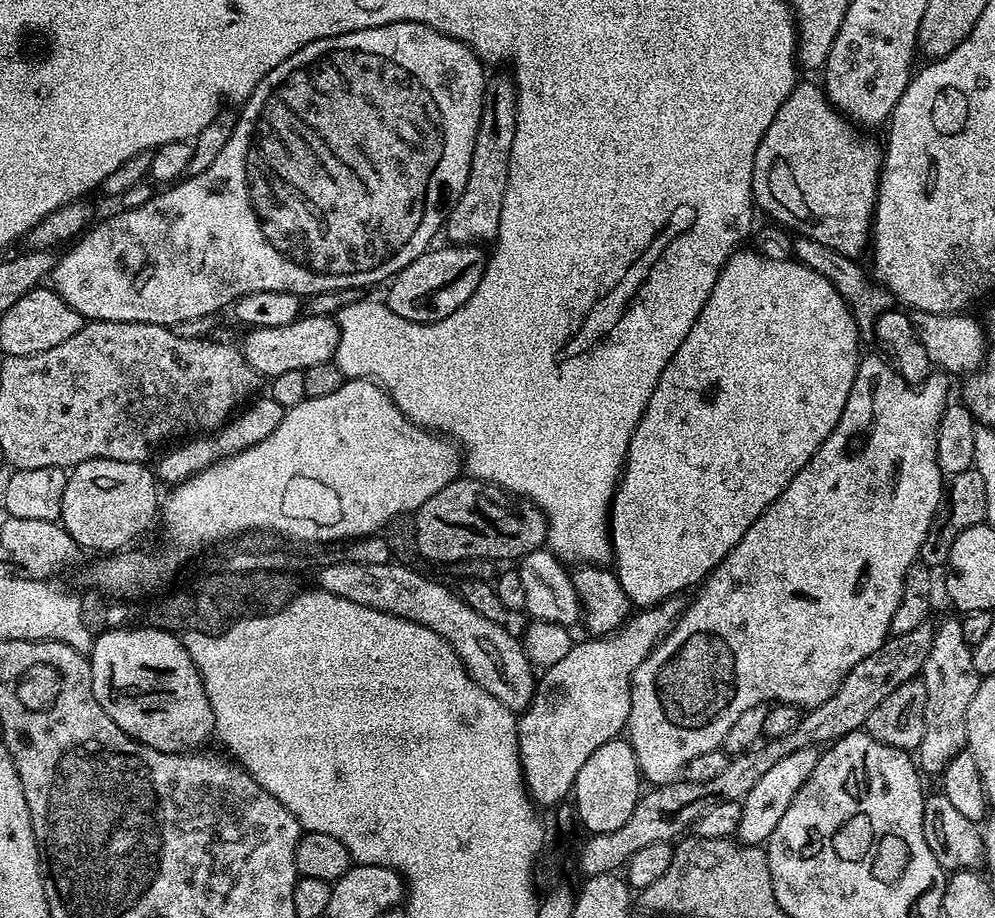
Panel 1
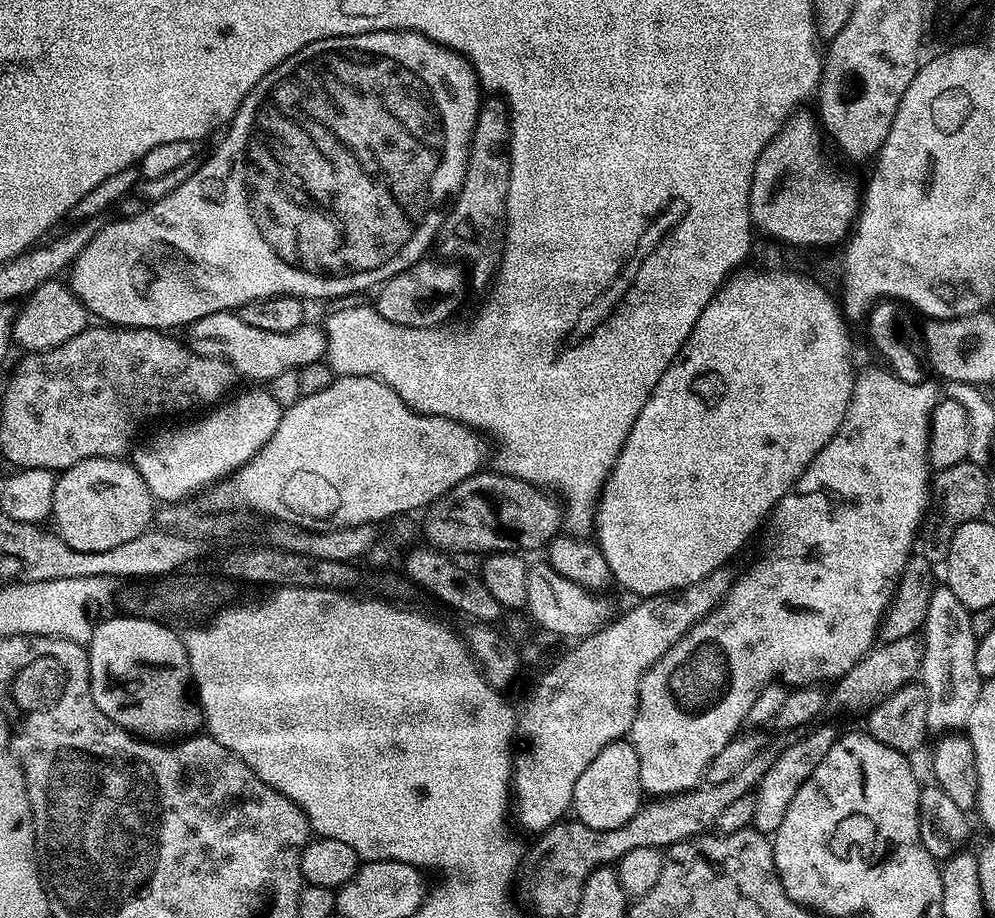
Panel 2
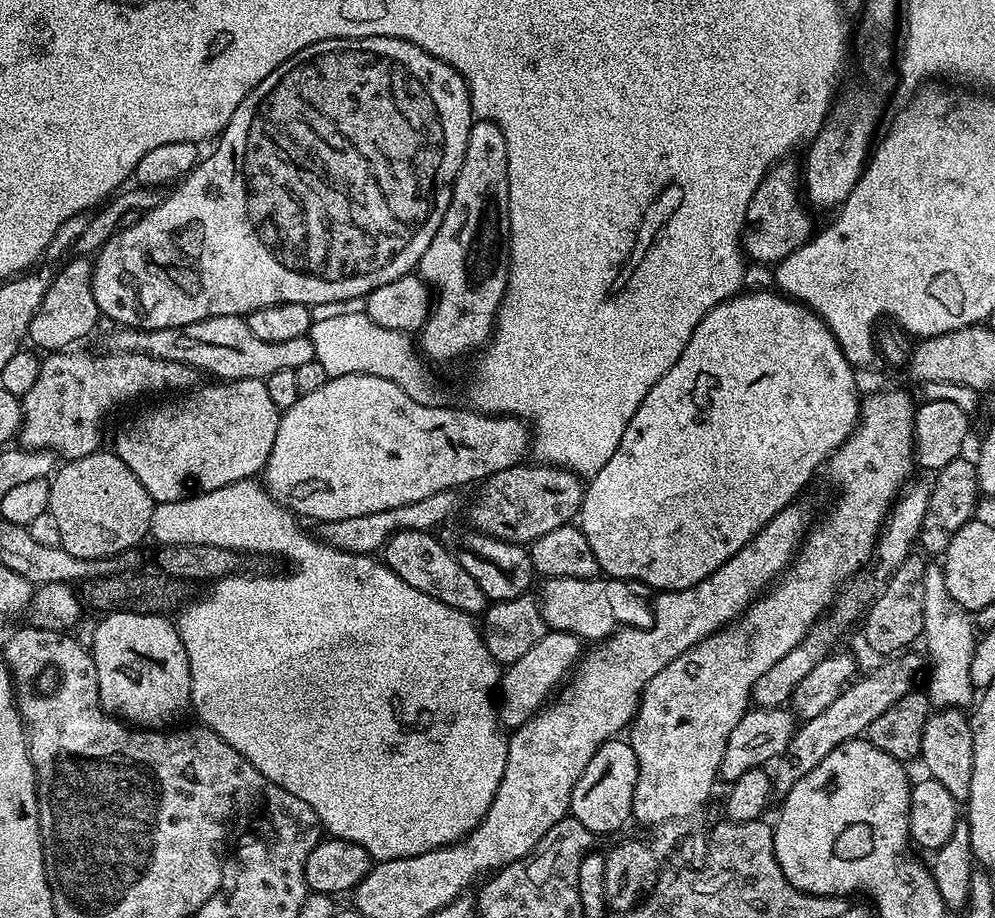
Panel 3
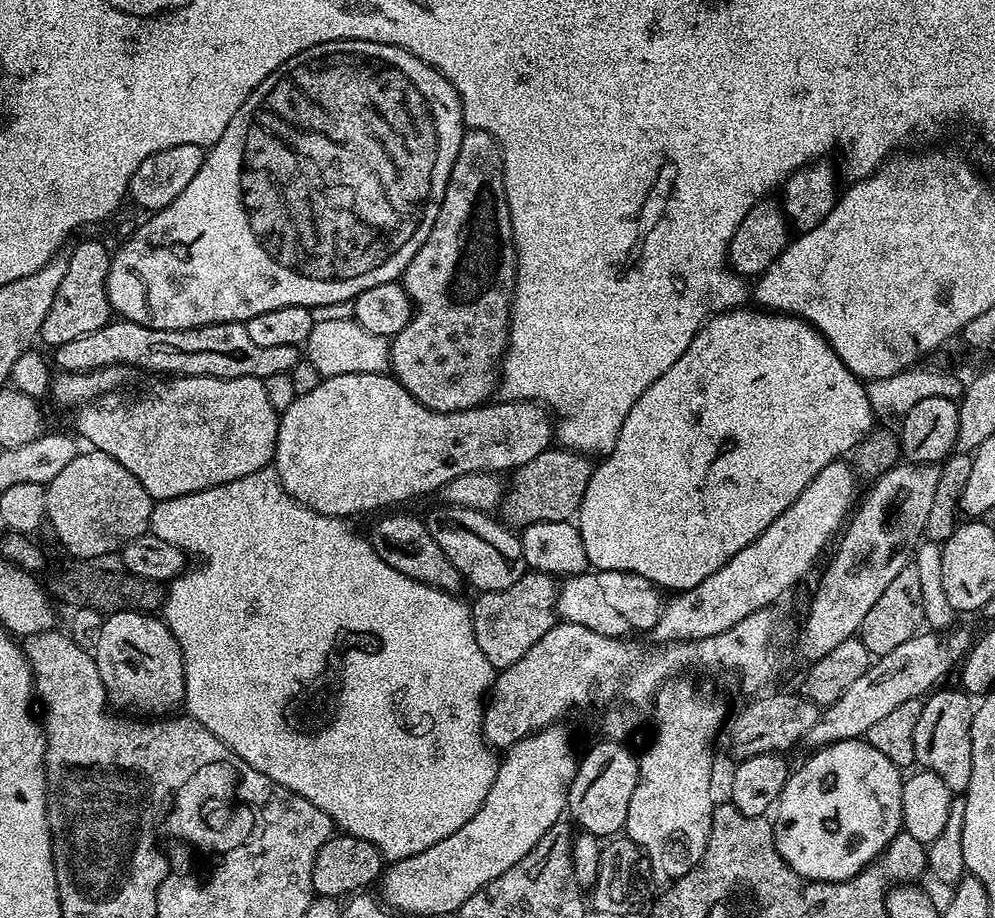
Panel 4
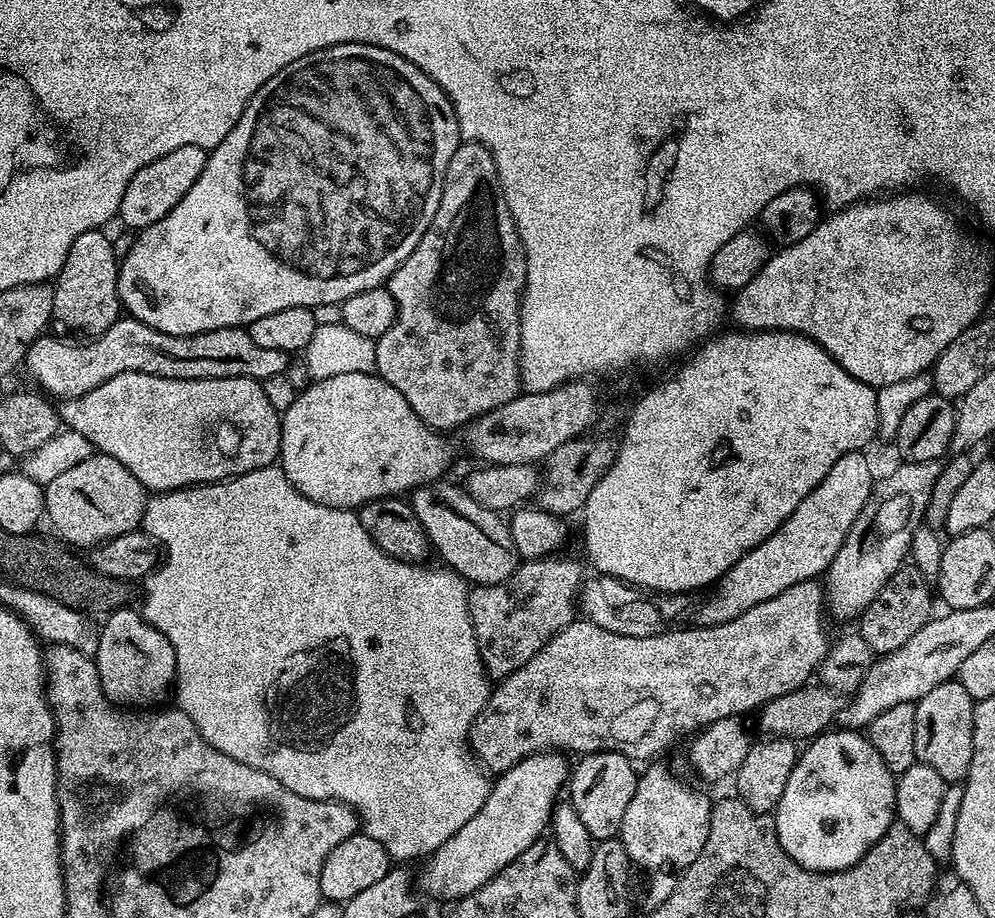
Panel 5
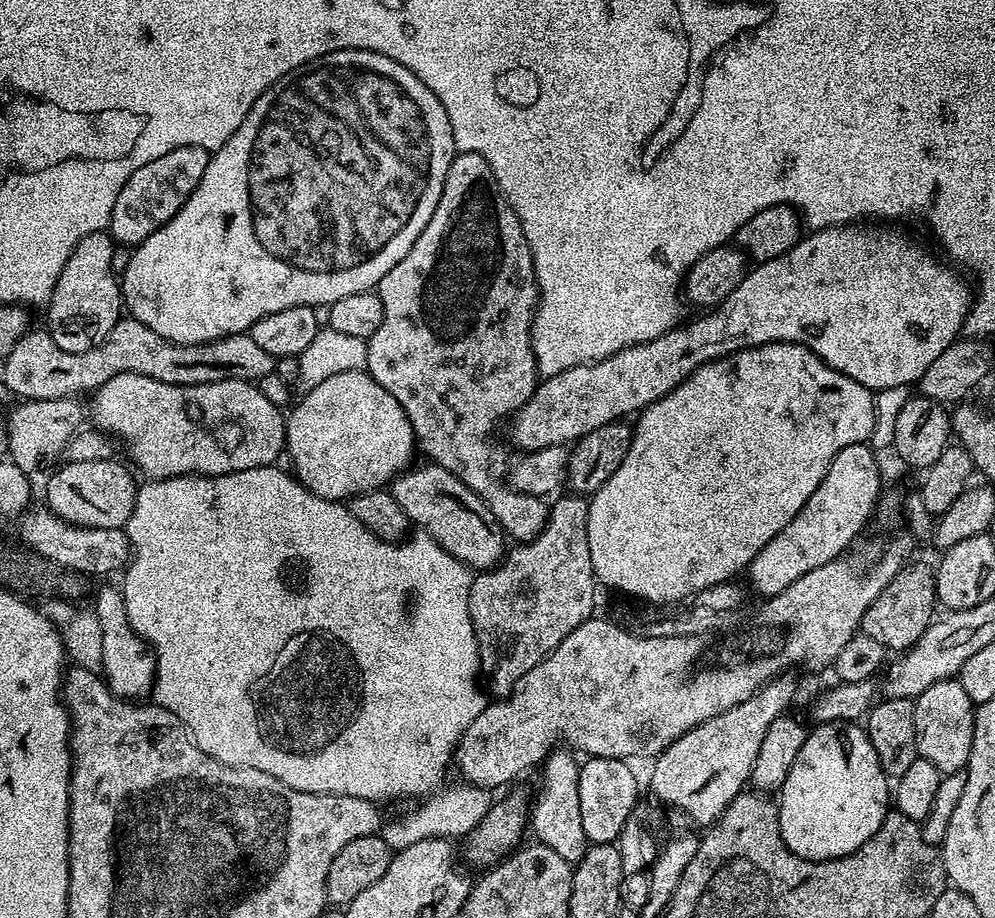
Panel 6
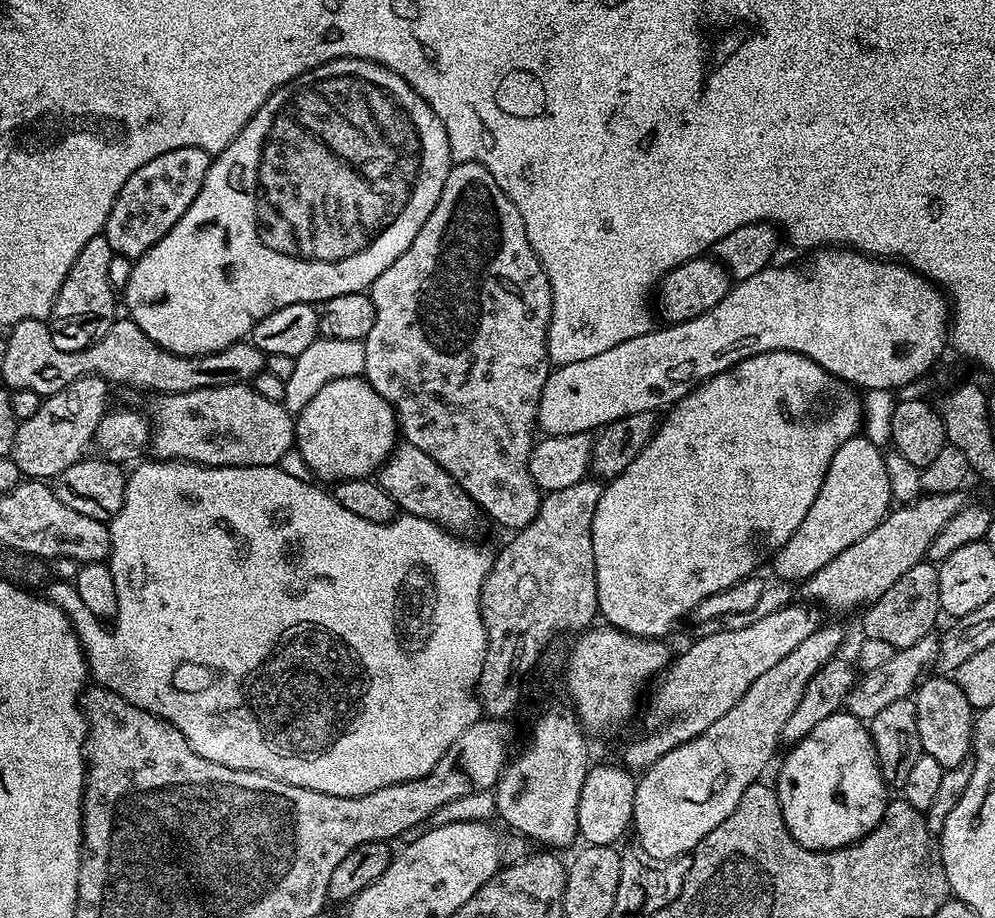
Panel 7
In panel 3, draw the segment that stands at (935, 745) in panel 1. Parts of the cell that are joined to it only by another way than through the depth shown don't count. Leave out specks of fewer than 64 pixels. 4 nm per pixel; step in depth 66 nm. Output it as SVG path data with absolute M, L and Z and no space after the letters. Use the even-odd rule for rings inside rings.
M929 563L926 570L925 589L922 640L923 643L928 643L928 656L932 659L932 673L929 674L928 685L926 685L928 703L936 710L941 708L967 709L967 704L969 703L969 707L974 700L974 689L970 678L970 658L974 658L978 639L973 617L967 608L958 606L958 602L950 598L950 590L946 590L944 570L939 563Z

